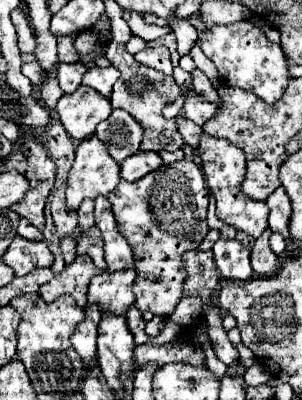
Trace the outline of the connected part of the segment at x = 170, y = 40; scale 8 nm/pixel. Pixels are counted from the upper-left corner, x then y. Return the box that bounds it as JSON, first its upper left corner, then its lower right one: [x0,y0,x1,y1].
[148,32,180,67]

